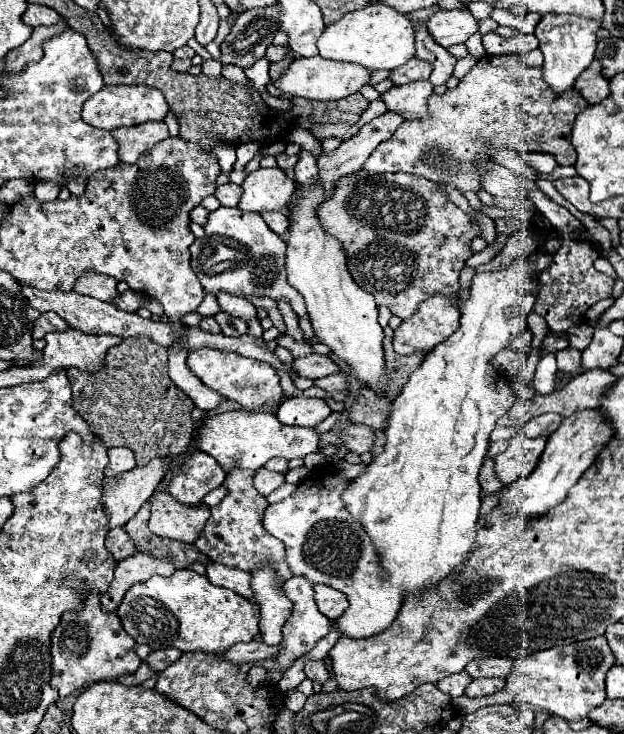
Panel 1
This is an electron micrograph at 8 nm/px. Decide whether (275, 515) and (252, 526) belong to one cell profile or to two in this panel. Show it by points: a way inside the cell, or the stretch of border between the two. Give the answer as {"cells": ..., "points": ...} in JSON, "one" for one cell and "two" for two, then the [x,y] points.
{"cells":"two","points":[[269,504],[264,512],[262,522],[264,528],[274,538],[283,542],[285,561],[291,575]]}

